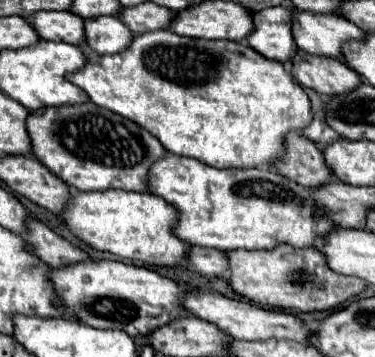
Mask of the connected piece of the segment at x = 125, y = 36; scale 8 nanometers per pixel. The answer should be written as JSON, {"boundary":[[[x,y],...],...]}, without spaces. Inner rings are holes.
{"boundary":[[[99,16],[85,20],[87,44],[99,54],[117,54],[133,42],[133,32],[115,16]]]}

